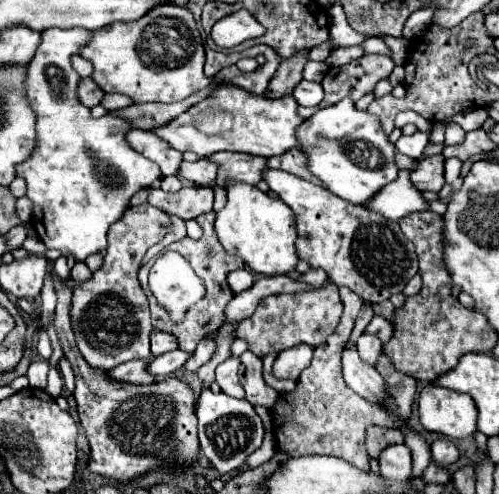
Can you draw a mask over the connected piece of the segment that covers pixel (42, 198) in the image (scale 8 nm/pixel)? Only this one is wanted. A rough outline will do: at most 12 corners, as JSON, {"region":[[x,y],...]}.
{"region":[[45,29],[27,67],[33,229],[85,261],[159,167],[129,121],[91,117],[71,65],[91,31]]}

